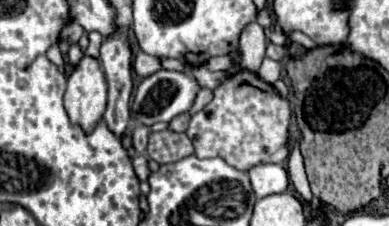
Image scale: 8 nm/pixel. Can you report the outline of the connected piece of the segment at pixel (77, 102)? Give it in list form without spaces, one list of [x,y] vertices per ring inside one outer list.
[[[82,56],[78,66],[68,74],[68,88],[64,92],[64,108],[66,108],[72,124],[80,124],[86,132],[90,132],[104,116],[106,94],[108,94],[108,82],[102,72],[100,60],[92,58],[92,56]]]

